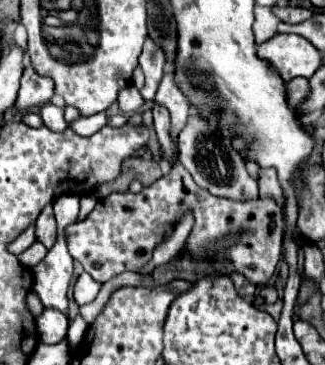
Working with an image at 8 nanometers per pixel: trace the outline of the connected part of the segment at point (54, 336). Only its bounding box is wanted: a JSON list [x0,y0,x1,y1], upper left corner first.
[37,309,69,345]

